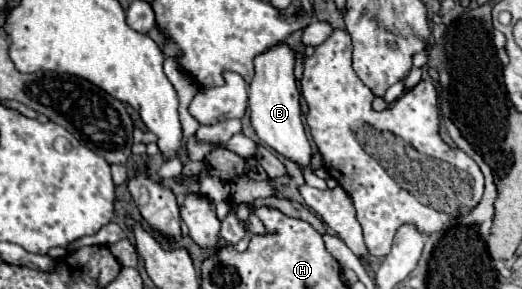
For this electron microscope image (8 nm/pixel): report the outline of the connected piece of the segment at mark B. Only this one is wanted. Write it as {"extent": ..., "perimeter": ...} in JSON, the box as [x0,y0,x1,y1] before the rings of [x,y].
{"extent":[248,44,312,168],"perimeter":[[[278,44],[256,56],[254,60],[254,80],[248,86],[248,106],[252,112],[252,126],[258,138],[276,150],[286,160],[298,164],[300,168],[310,166],[312,146],[304,132],[302,112],[300,112],[300,92],[294,80],[294,52],[286,44]]]}

